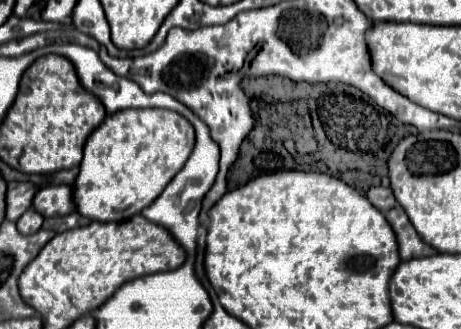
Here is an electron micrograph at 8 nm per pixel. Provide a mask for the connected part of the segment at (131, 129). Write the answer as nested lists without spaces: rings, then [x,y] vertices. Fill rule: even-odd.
[[[121,110],[107,116],[99,128],[87,138],[83,148],[83,160],[79,164],[79,174],[73,182],[73,202],[75,212],[95,220],[95,222],[123,222],[143,208],[147,208],[171,182],[171,178],[183,168],[195,144],[193,126],[171,110]]]

